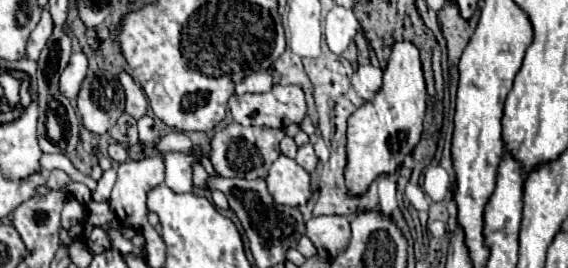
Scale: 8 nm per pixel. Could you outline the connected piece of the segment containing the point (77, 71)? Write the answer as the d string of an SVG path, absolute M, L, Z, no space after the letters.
M77 50L77 52L71 54L69 64L67 64L67 68L63 70L63 74L59 78L61 94L69 100L77 98L85 74L87 74L87 56L81 50Z

